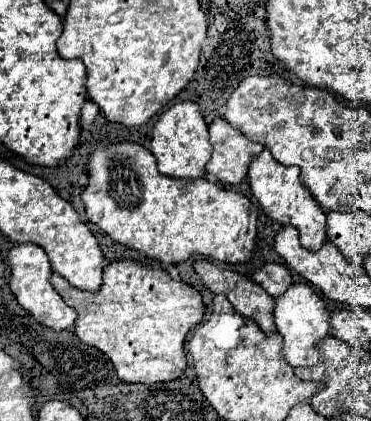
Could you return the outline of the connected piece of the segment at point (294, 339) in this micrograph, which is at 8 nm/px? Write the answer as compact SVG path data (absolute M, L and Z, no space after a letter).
M293 283L285 295L275 299L275 325L283 335L283 353L293 367L315 367L321 363L321 351L317 343L329 337L329 311L325 301L305 283Z

